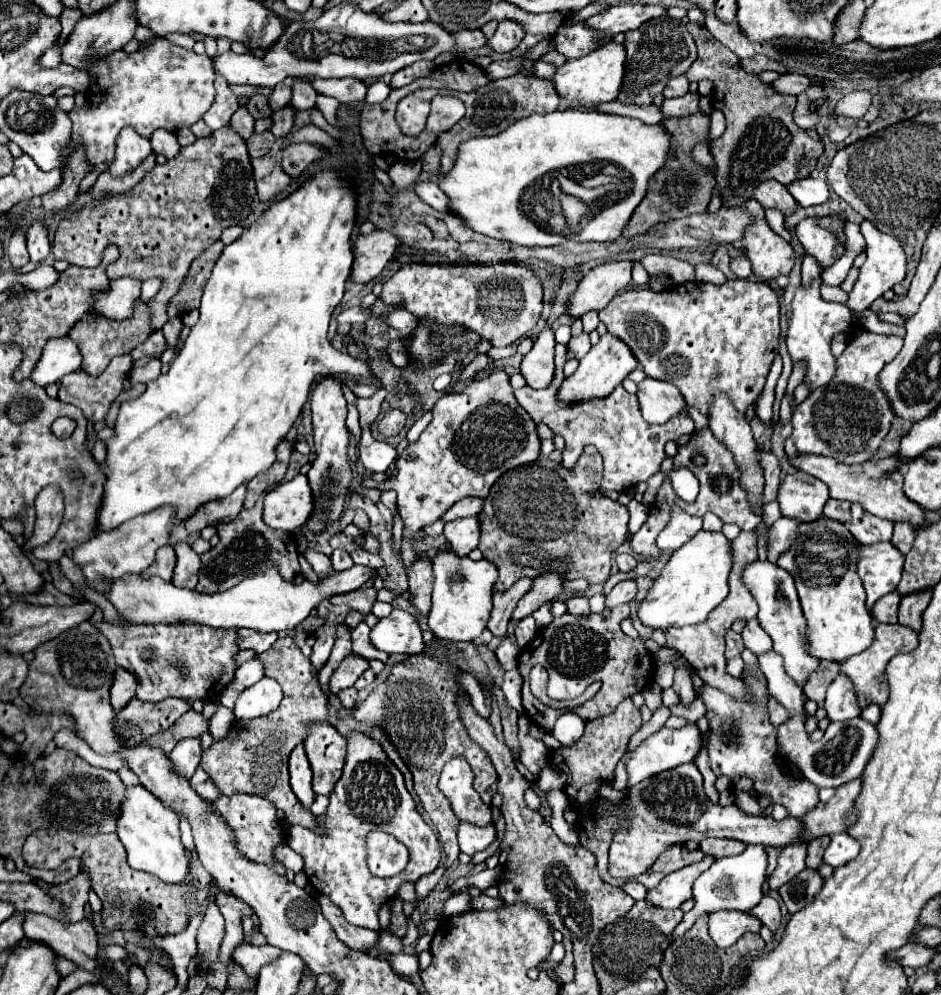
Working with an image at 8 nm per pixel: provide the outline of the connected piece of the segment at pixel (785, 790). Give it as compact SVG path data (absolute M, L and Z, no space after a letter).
M746 670L740 678L748 686L752 700L736 700L708 684L696 690L696 698L700 698L706 706L706 718L710 724L708 752L712 772L716 776L730 778L734 794L746 792L756 800L768 796L772 804L782 804L790 816L800 818L818 804L818 788L806 780L786 780L786 772L782 772L782 764L786 764L786 760L778 752L776 728L768 720L766 680L752 676Z

